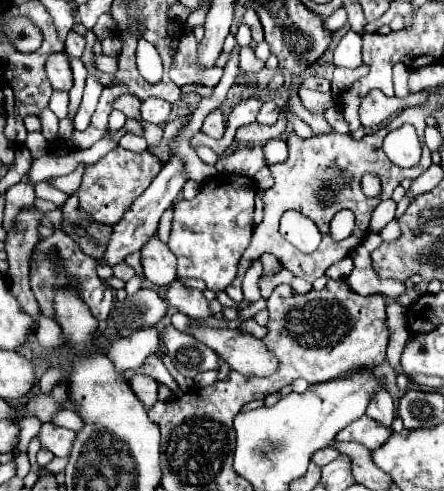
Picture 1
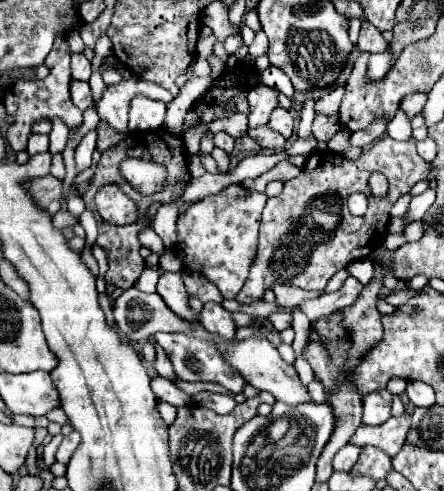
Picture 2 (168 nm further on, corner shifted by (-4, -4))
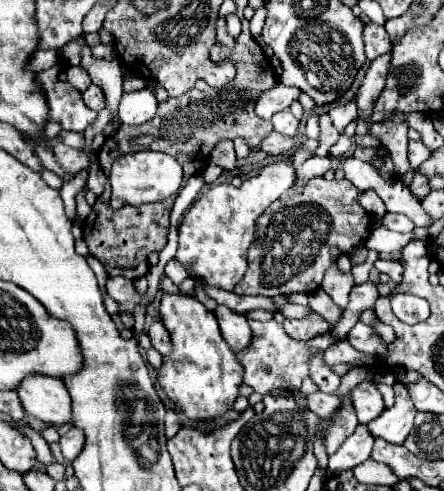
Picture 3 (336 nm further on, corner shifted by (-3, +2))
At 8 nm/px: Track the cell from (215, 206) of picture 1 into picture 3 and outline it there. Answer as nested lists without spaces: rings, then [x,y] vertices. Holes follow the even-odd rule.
[[[278,161],[264,167],[258,175],[242,181],[240,187],[216,185],[206,189],[188,209],[180,223],[176,261],[188,271],[188,277],[202,279],[206,285],[232,291],[244,277],[248,263],[246,251],[254,241],[256,219],[294,183],[292,165]]]

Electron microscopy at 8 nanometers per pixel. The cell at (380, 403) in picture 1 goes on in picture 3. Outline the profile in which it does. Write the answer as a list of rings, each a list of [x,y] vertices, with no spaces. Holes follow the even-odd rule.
[[[364,381],[352,389],[352,405],[360,423],[370,423],[384,411],[384,401],[380,391],[372,381]]]

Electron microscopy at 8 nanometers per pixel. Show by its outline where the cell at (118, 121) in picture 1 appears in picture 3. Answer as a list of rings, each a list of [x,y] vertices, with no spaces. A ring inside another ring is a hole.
[[[150,89],[124,93],[118,109],[118,119],[124,125],[142,125],[156,115],[158,101]]]

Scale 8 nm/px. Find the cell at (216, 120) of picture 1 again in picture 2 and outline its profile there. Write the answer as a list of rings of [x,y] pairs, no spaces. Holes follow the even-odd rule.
[[[225,131],[215,133],[215,147],[221,147],[223,151],[231,153],[231,151],[233,151],[233,145],[235,145],[235,141],[233,141],[233,137],[231,137],[231,135],[227,135]]]

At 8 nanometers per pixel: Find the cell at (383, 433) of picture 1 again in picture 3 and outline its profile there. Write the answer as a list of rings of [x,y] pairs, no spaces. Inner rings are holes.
[[[394,383],[394,405],[390,409],[384,409],[380,417],[368,423],[368,429],[374,437],[382,437],[388,443],[402,445],[408,437],[412,425],[414,425],[414,403],[410,401],[410,395],[402,383]]]

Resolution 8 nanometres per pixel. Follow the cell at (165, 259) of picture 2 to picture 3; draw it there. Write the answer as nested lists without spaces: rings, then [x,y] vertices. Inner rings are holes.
[[[172,259],[172,261],[166,265],[164,275],[166,275],[166,277],[170,277],[174,283],[180,283],[180,281],[184,281],[184,279],[188,277],[188,273],[184,271],[184,267],[182,267],[176,259]]]

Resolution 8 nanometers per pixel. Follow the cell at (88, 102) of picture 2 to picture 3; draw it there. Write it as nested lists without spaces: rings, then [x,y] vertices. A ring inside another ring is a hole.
[[[90,85],[82,93],[82,97],[84,97],[84,103],[94,111],[102,111],[106,107],[106,97],[102,97],[102,89],[98,89],[96,85]]]

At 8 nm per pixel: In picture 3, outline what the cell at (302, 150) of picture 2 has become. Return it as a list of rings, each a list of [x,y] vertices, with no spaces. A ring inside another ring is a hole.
[[[314,111],[314,113],[306,119],[306,135],[308,135],[310,139],[318,139],[318,135],[320,135],[318,117],[320,117],[320,111]]]

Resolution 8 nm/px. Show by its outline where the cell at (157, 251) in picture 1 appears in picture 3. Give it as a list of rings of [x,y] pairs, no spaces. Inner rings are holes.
[[[162,293],[160,319],[172,337],[172,351],[162,357],[162,365],[156,369],[158,385],[174,407],[186,415],[186,423],[194,425],[214,421],[222,413],[230,411],[240,395],[242,363],[222,339],[214,313],[194,297]]]

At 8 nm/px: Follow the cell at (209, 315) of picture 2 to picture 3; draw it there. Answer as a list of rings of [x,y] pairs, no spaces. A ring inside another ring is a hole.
[[[218,305],[218,309],[216,309],[214,315],[218,319],[222,337],[226,339],[226,343],[230,345],[232,351],[240,353],[242,349],[246,349],[246,345],[250,345],[250,333],[252,333],[252,329],[250,329],[248,319],[244,315],[238,315],[238,313],[230,311],[224,305]]]

